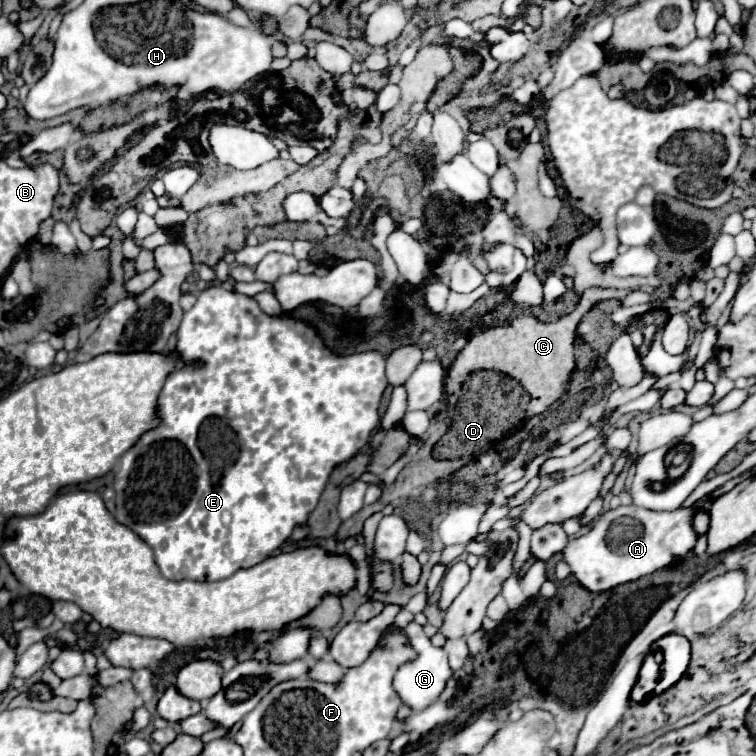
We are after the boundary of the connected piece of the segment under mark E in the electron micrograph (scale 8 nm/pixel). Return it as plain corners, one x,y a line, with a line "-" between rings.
218,284
202,290
196,304
188,312
184,312
176,338
176,354
182,358
184,366
170,372
166,378
166,384
160,392
156,406
156,414
160,418
158,426
142,434
138,444
124,452
124,456
120,458
120,464
114,474
116,520
134,530
154,550
156,564
164,578
216,582
232,576
240,568
256,566
258,562
266,560
274,550
278,550
296,526
306,524
310,512
316,508
320,500
322,490
326,488
332,470
340,462
348,462
350,458
354,458
368,444
376,426
380,426
378,408
382,392
388,386
384,374
386,358
378,350
340,356
324,344
324,338
308,322
296,320
286,314
270,316
262,312
262,308
252,296
230,292
226,288
220,288

